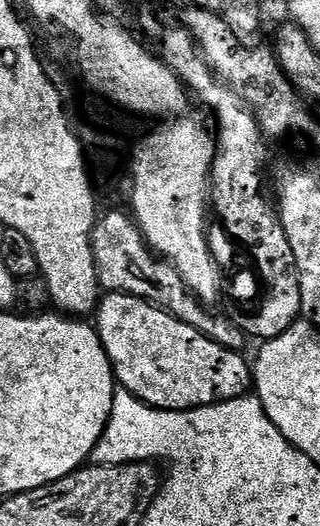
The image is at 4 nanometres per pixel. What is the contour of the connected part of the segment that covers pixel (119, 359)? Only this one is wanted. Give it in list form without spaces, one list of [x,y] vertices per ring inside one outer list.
[[[107,292],[105,296],[98,302],[96,310],[96,328],[98,330],[98,337],[102,340],[104,351],[110,360],[110,366],[114,368],[114,380],[121,388],[127,389],[134,397],[139,397],[144,404],[150,405],[153,409],[199,409],[205,405],[215,405],[216,403],[224,403],[231,401],[237,397],[245,397],[252,389],[252,365],[249,360],[245,361],[242,358],[241,352],[233,349],[225,349],[220,343],[216,343],[211,337],[206,337],[200,331],[196,331],[196,327],[192,327],[188,323],[178,321],[171,315],[165,313],[163,309],[156,305],[150,304],[149,301],[142,297],[134,297],[131,293],[112,293]]]

